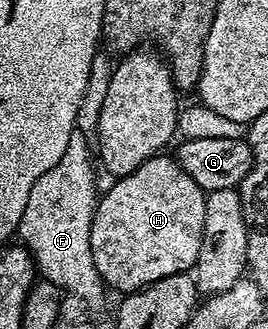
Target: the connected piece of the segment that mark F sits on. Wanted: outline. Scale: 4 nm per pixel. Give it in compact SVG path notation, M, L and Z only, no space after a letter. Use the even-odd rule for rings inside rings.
M75 127L59 162L40 175L32 187L16 235L33 255L35 268L43 280L55 283L67 294L86 296L92 306L100 307L107 290L91 253L91 223L98 198L92 163L92 147L84 133Z

